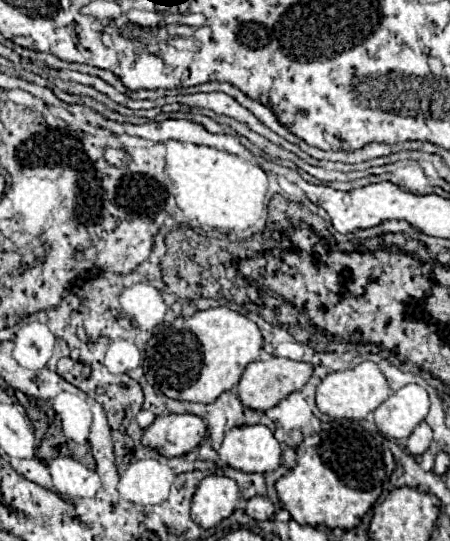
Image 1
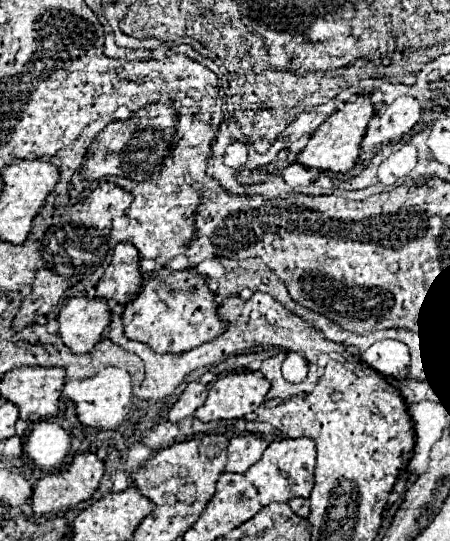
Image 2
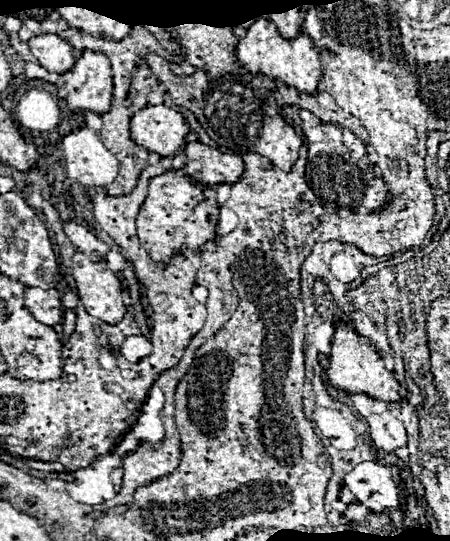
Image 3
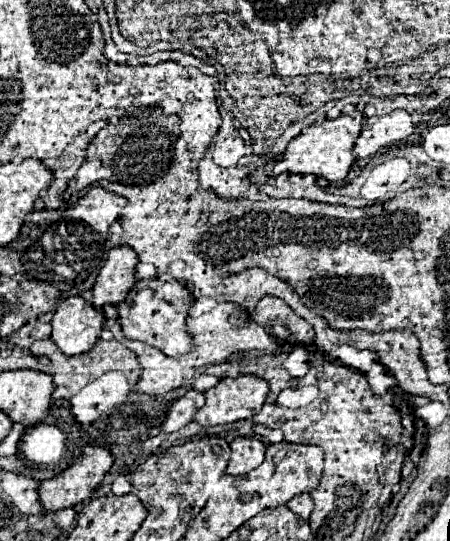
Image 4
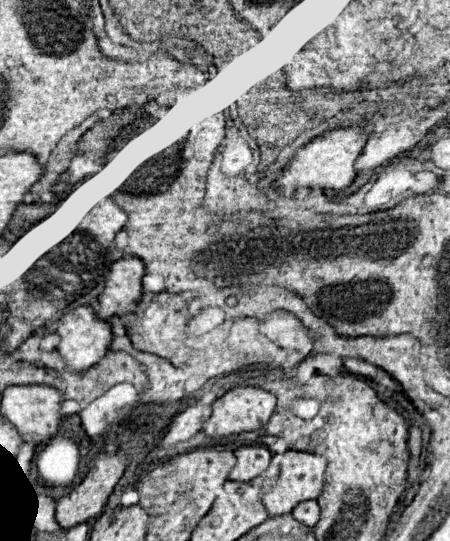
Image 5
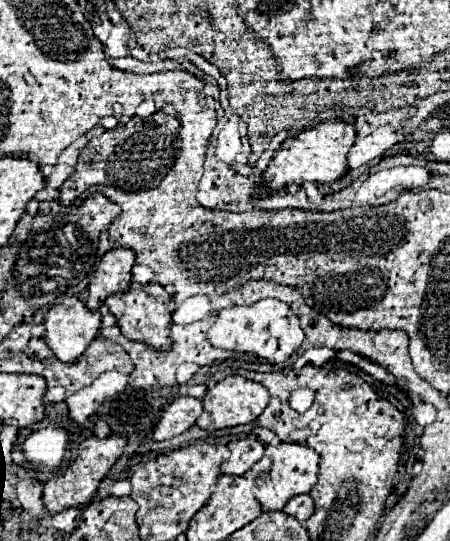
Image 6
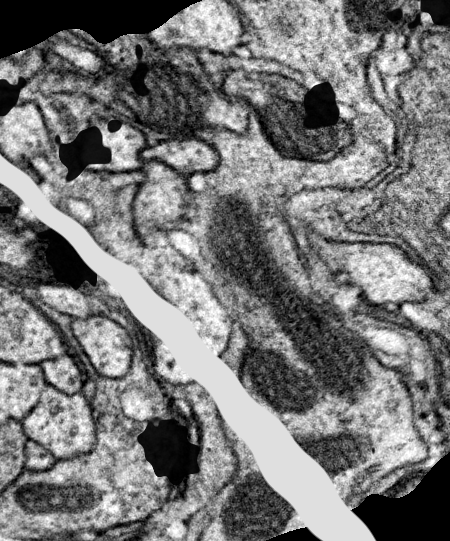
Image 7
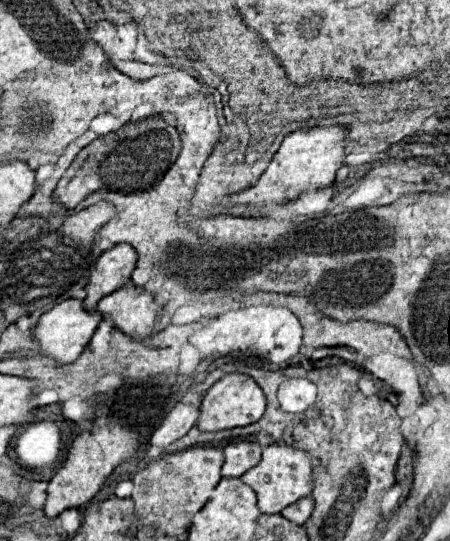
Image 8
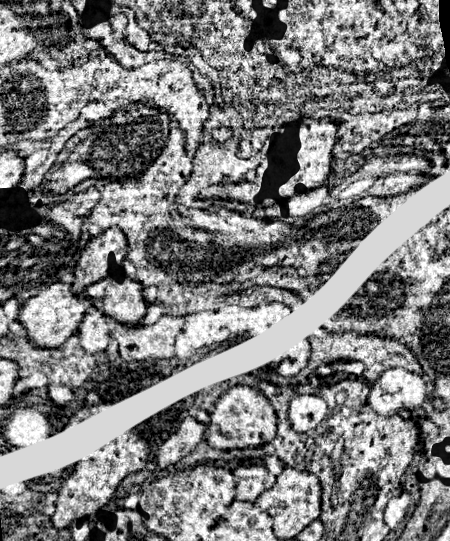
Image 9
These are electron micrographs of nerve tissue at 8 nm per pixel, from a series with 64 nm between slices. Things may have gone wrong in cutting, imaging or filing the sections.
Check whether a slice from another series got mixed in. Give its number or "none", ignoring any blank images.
1

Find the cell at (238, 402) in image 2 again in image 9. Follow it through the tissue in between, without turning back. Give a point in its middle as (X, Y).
(247, 418)

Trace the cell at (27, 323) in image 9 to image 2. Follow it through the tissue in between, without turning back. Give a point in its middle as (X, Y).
(83, 321)

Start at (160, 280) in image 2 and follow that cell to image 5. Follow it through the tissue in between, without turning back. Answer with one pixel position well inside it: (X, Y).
(160, 326)

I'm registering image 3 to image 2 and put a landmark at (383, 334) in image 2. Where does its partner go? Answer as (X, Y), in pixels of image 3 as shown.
(174, 433)

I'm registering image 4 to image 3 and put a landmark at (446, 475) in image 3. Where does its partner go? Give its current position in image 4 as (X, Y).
(446, 66)

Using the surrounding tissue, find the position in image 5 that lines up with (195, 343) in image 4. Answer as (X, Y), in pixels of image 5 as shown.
(205, 355)

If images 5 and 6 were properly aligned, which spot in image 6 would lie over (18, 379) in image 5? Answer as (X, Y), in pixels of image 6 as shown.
(7, 366)

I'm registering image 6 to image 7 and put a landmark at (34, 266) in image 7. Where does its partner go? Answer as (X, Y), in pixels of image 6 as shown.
(132, 435)

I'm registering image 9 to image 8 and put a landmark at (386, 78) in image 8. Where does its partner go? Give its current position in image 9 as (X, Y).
(378, 66)

